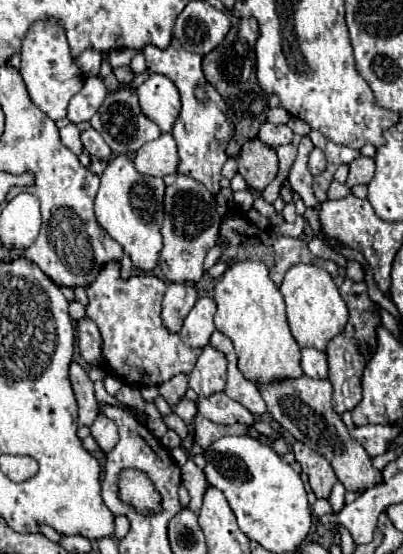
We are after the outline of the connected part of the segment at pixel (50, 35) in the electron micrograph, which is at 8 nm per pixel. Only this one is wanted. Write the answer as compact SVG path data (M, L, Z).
M55 18L37 20L23 38L21 46L21 76L31 96L31 102L45 112L51 120L61 120L67 116L69 100L83 88L85 76L75 64L69 42L65 36L65 28Z

